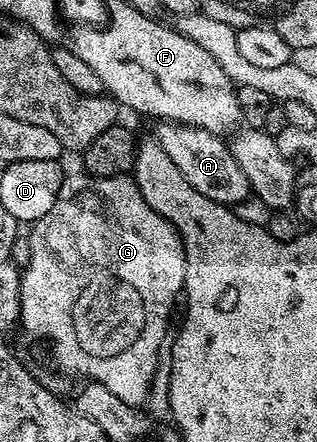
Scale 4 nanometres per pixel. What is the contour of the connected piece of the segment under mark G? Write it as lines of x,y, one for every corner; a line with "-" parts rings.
78,173
79,175
68,174
64,178
59,199
30,228
31,231
31,260
21,271
19,281
19,292
21,293
21,313
19,321
22,330
27,330
35,339
48,339
51,342
51,351
55,354
55,359
71,375
84,375
84,380
93,383
103,383
113,397
121,397
131,407
142,408
143,402
147,399
147,394
151,391
151,382
155,379
155,374
159,371
159,354
164,354
167,339
167,326
171,323
171,310
175,307
175,298
182,296
185,291
185,269
187,268
187,254
183,248
183,238
179,236
168,219
161,217
141,197
135,180
131,177
120,177
117,179
102,179
96,175

